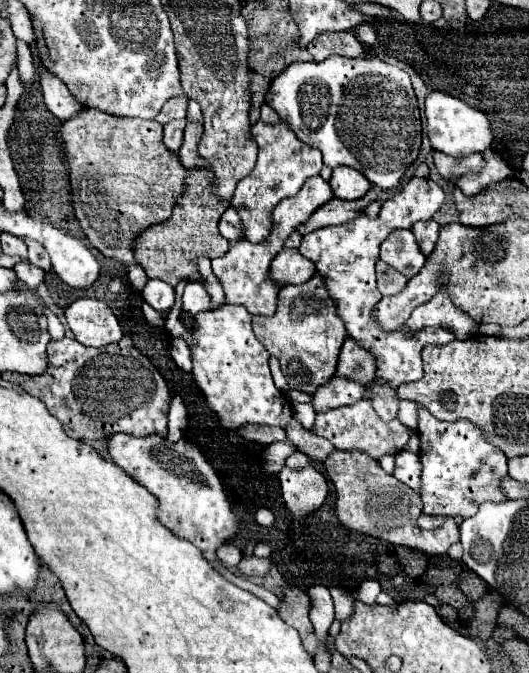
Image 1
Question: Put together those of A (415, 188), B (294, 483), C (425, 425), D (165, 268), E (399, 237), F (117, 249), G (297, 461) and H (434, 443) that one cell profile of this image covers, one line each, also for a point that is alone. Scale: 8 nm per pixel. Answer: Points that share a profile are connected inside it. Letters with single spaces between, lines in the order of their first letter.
A
B
C H
D
E
F
G

